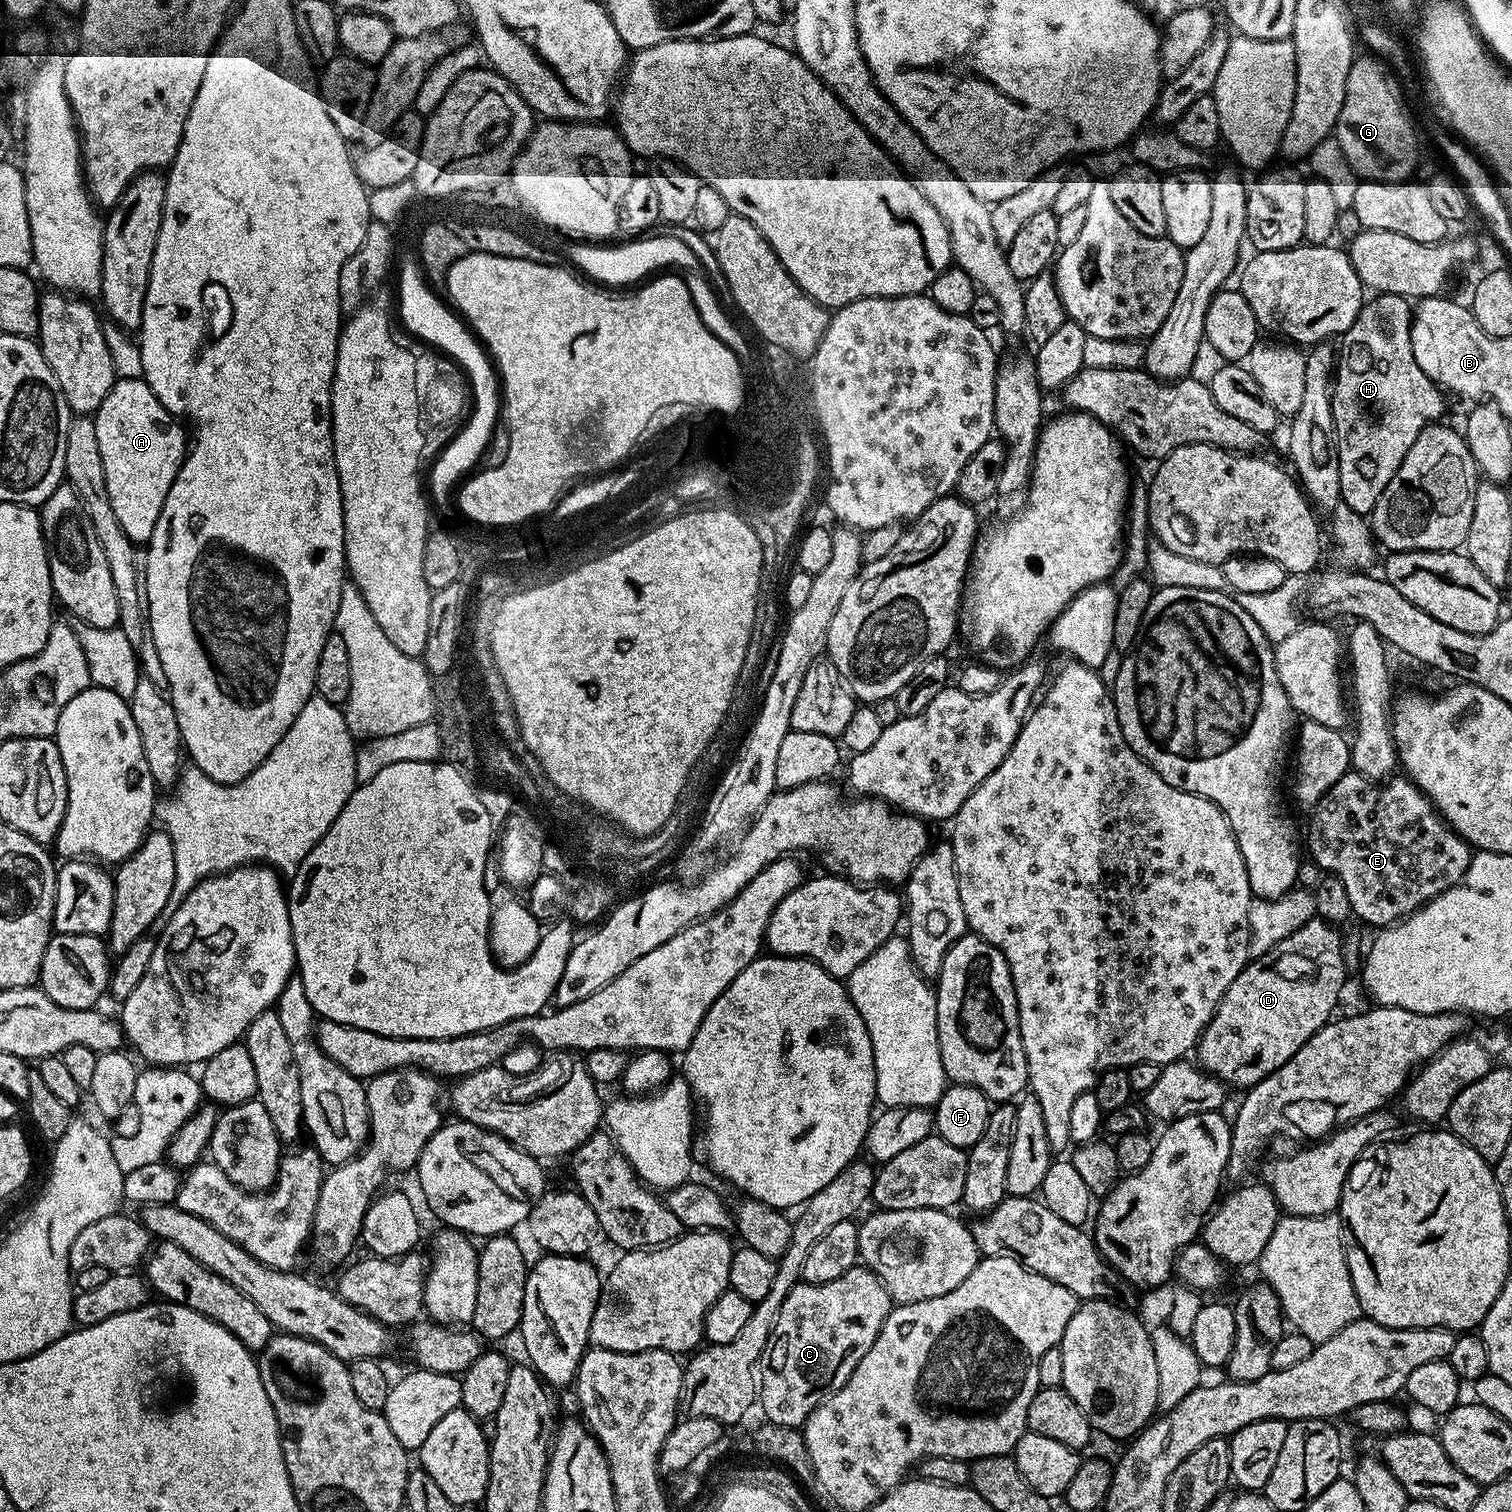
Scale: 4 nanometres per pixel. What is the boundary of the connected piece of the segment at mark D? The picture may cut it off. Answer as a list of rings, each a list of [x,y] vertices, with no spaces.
[[[1314,918],[1294,930],[1294,934],[1282,938],[1282,942],[1275,944],[1266,954],[1249,959],[1238,978],[1230,982],[1226,994],[1222,994],[1215,1014],[1204,1027],[1200,1042],[1194,1049],[1200,1067],[1211,1076],[1217,1076],[1225,1086],[1247,1090],[1290,1062],[1290,1058],[1294,1058],[1294,1054],[1298,1054],[1298,1050],[1306,1046],[1314,1034],[1318,1034],[1321,1026],[1333,1019],[1332,1011],[1340,1000],[1346,972],[1345,941],[1340,938],[1340,932],[1337,925]]]

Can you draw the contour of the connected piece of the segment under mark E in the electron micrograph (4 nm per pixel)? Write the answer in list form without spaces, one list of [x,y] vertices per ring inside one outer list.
[[[1350,770],[1334,782],[1311,809],[1312,821],[1306,832],[1306,852],[1321,869],[1321,873],[1337,876],[1346,886],[1353,917],[1379,930],[1399,924],[1438,894],[1450,890],[1466,874],[1474,849],[1440,817],[1428,795],[1403,774],[1393,775],[1383,782],[1373,782]]]

